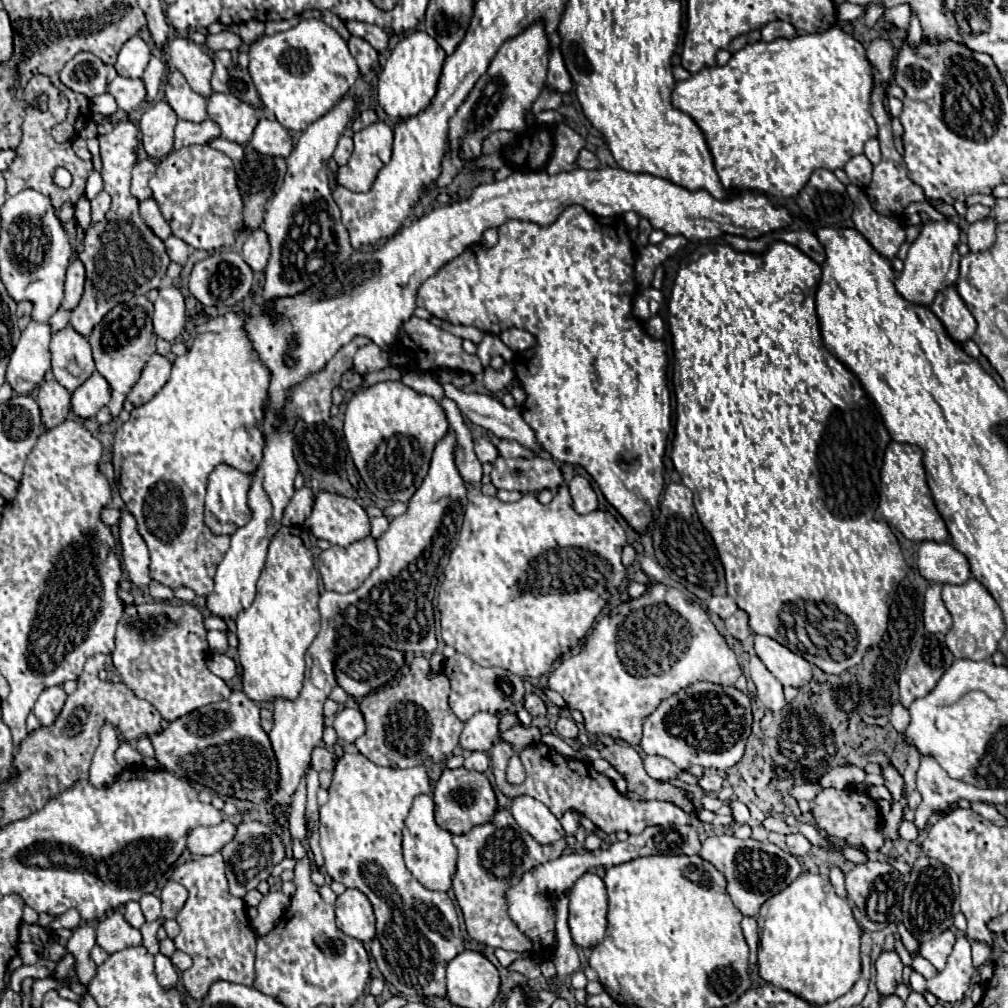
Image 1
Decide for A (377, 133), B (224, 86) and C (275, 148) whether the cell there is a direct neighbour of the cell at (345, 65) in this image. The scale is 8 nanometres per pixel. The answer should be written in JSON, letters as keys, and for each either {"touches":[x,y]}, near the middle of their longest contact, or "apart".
{"A":"apart","B":{"touches":[255,89]},"C":{"touches":[277,119]}}

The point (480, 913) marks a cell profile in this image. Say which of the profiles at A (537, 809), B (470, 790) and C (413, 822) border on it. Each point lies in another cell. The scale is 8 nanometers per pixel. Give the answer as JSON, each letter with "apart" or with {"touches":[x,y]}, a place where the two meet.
{"A":{"touches":[531,834]},"B":{"touches":[477,825]},"C":{"touches":[456,862]}}

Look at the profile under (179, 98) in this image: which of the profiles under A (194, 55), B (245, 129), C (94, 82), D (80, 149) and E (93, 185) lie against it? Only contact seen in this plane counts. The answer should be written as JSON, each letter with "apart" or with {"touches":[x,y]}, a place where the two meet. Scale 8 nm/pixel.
{"A":{"touches":[188,83]},"B":{"touches":[206,109]},"C":"apart","D":"apart","E":"apart"}

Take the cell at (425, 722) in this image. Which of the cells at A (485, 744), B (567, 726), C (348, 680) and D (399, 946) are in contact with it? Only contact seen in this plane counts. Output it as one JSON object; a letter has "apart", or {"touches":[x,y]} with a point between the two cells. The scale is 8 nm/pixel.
{"A":{"touches":[459,736]},"B":"apart","C":{"touches":[381,686]},"D":{"touches":[388,766]}}

